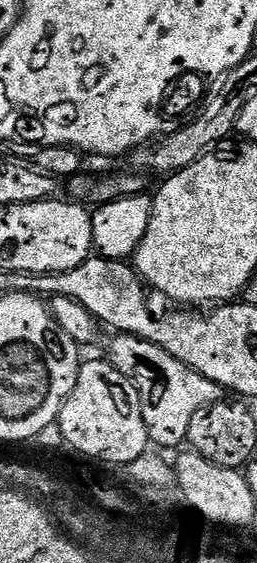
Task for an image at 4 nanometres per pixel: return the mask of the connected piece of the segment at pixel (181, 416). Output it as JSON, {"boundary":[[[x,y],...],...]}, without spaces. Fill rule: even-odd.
{"boundary":[[[122,333],[116,334],[114,338],[109,361],[118,371],[125,373],[129,381],[135,383],[151,443],[159,447],[182,448],[187,443],[189,421],[193,421],[193,413],[224,398],[224,388],[218,387],[216,383],[209,381],[209,377],[197,373],[189,365],[177,361],[177,357],[165,353],[165,349],[147,343],[144,339]]]}

